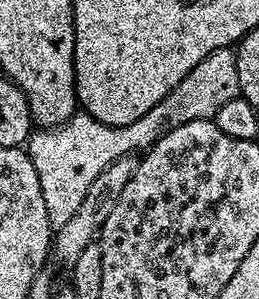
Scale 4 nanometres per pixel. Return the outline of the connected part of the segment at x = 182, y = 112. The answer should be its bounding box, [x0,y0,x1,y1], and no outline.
[28,48,240,227]

